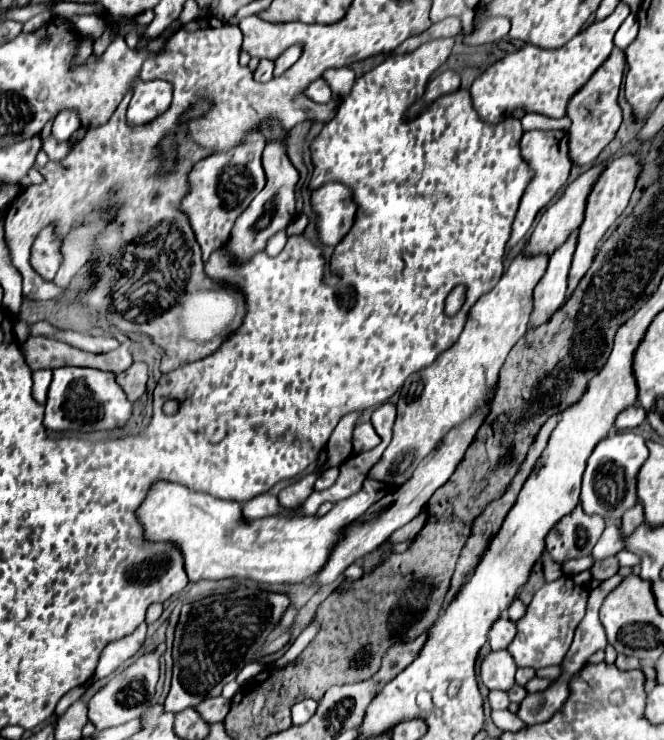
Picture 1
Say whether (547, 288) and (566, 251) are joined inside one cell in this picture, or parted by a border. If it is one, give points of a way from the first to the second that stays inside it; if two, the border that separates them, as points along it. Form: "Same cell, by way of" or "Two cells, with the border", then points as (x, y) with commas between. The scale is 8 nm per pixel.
Same cell, by way of (556, 283)

